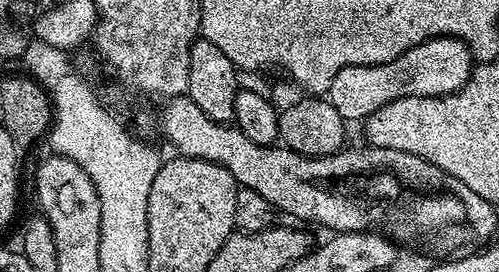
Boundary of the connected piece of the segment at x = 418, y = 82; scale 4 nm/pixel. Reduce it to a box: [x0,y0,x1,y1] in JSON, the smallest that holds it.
[325,37,473,124]

